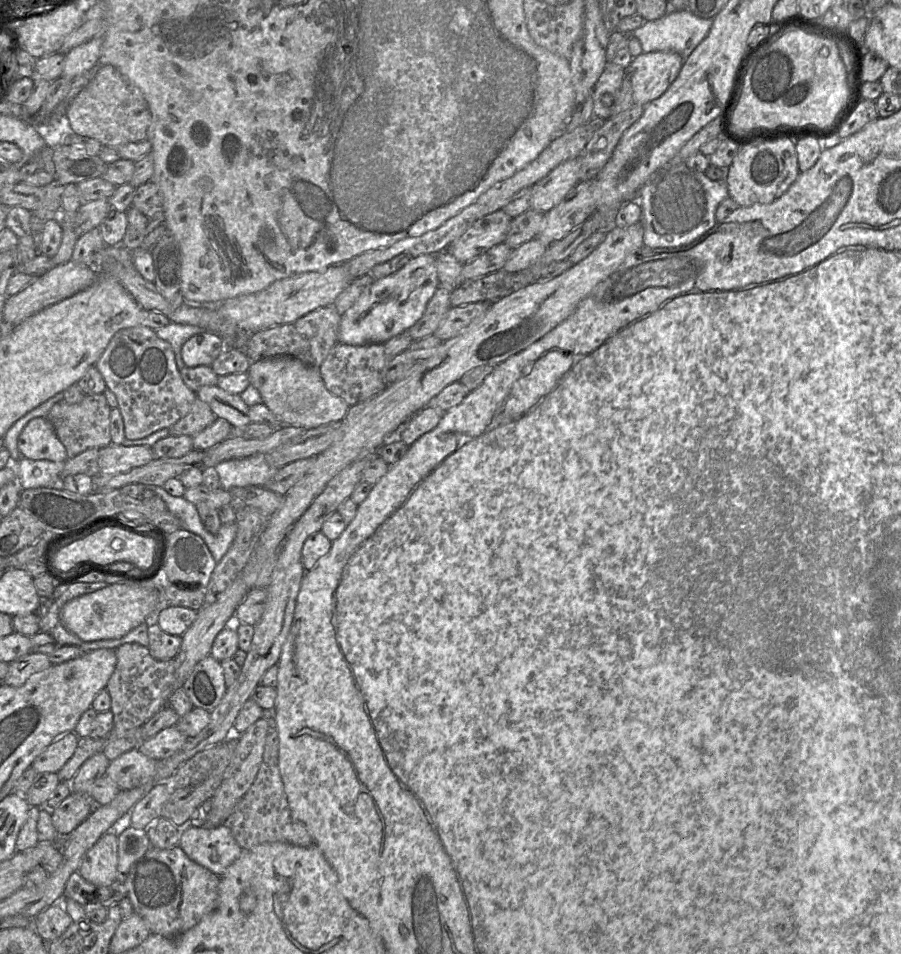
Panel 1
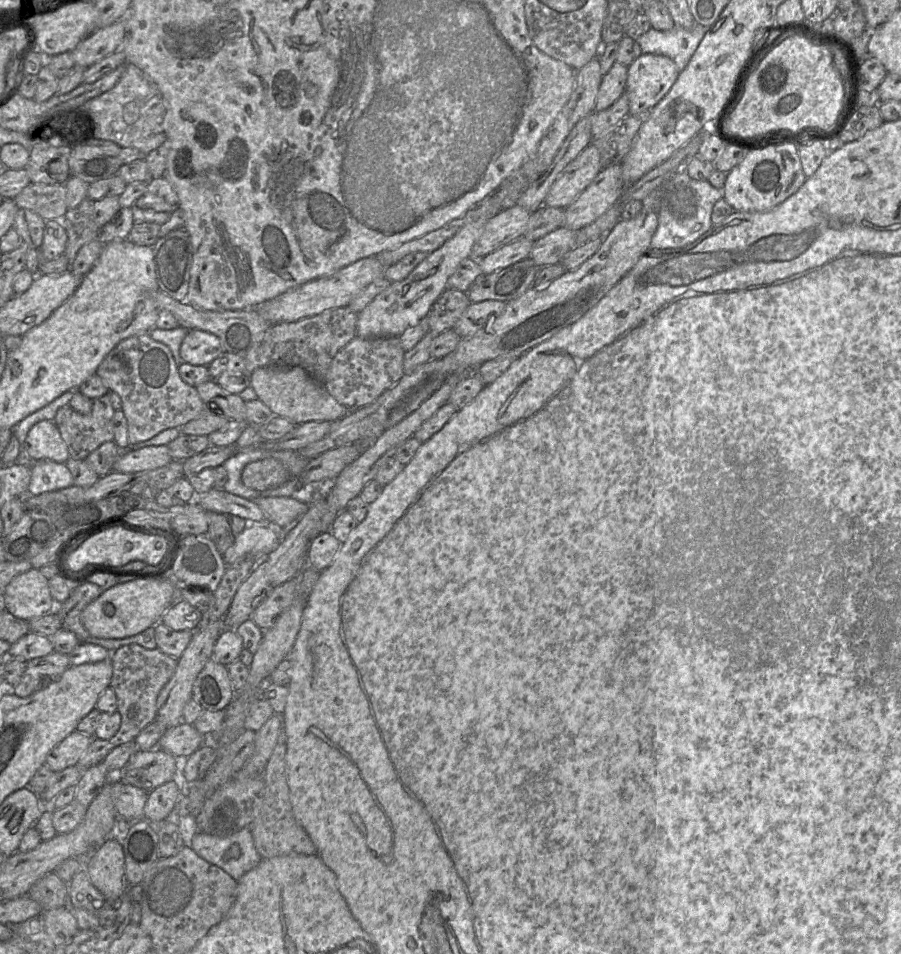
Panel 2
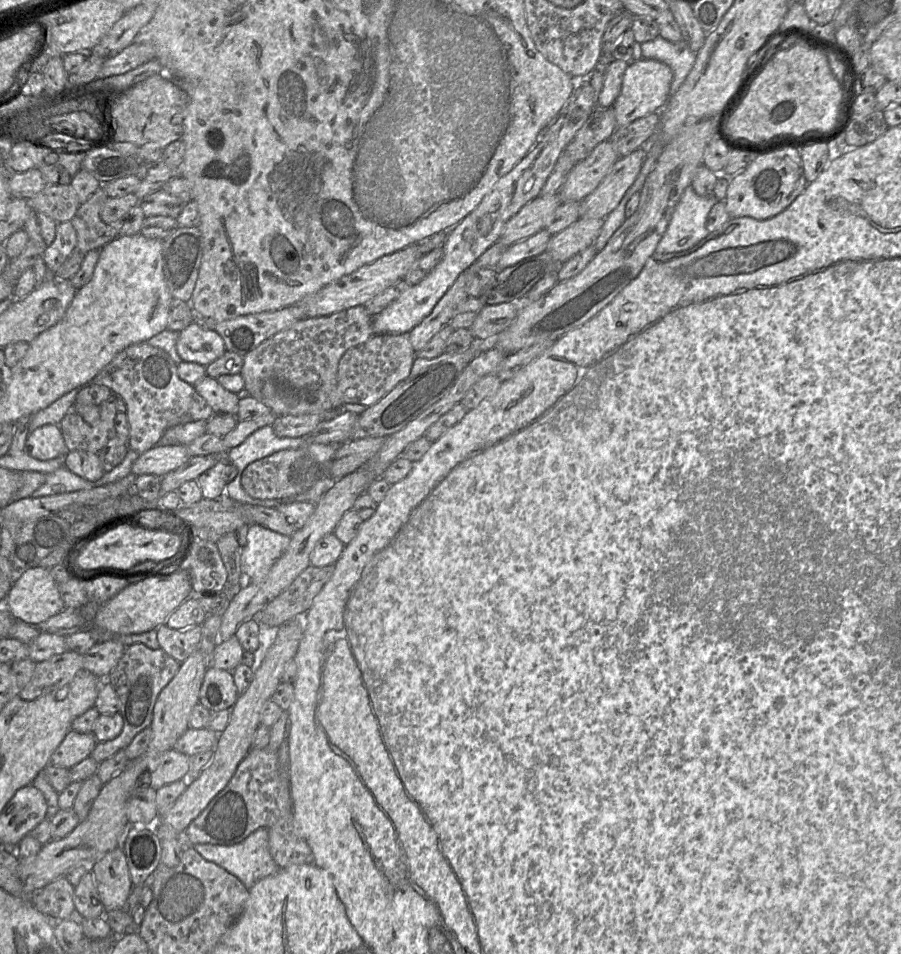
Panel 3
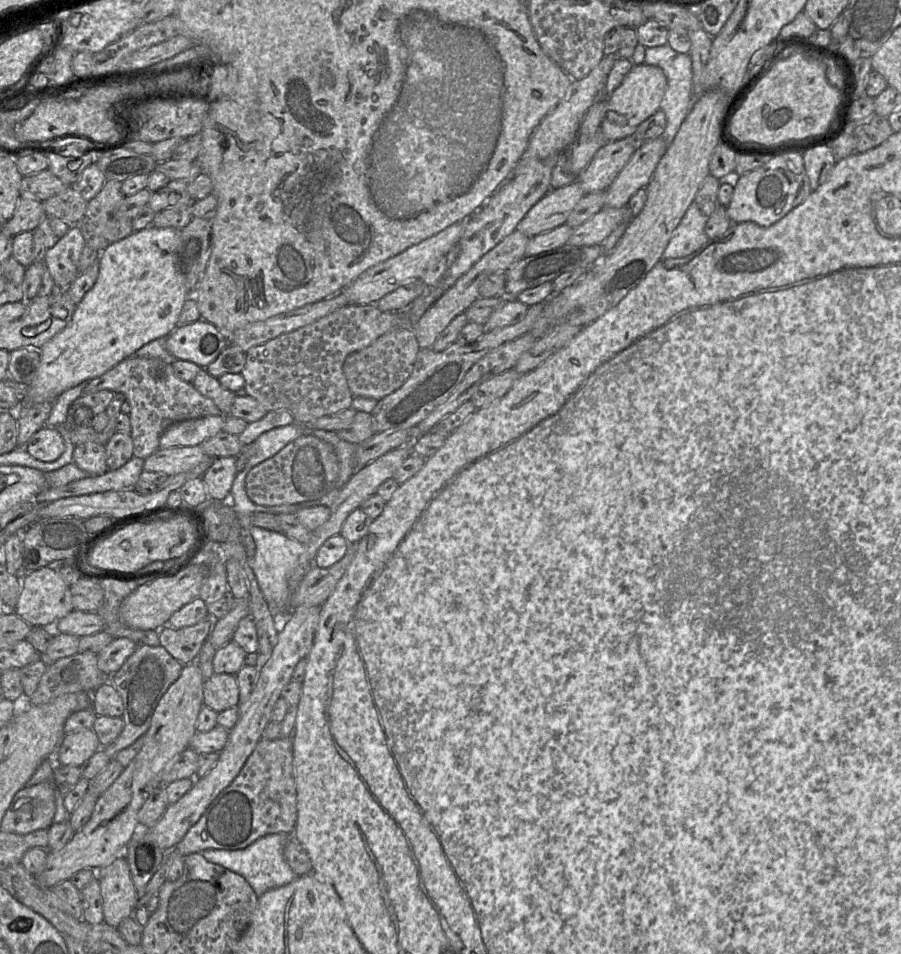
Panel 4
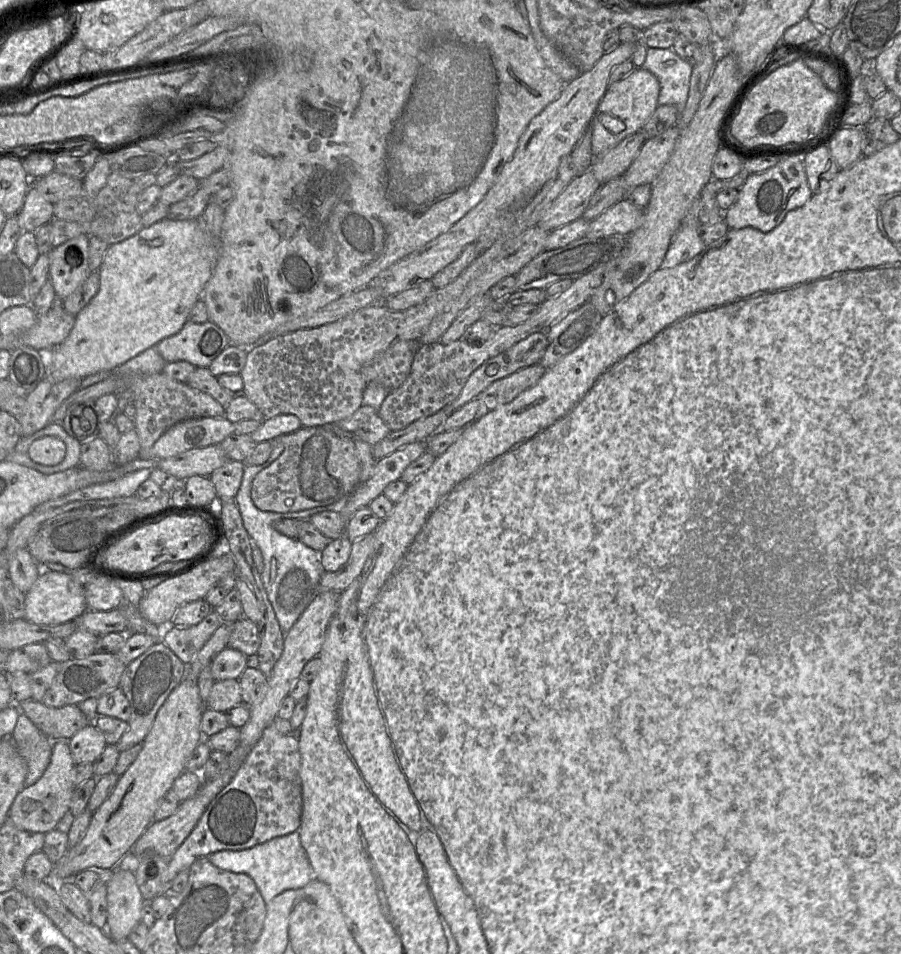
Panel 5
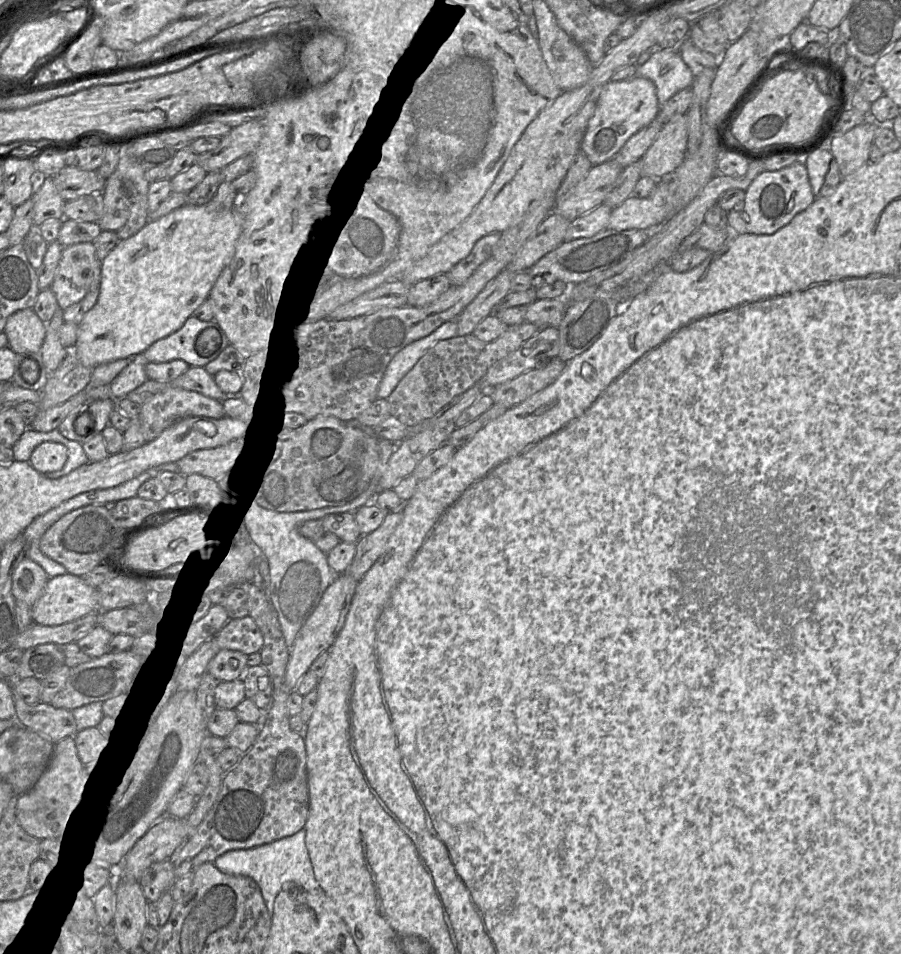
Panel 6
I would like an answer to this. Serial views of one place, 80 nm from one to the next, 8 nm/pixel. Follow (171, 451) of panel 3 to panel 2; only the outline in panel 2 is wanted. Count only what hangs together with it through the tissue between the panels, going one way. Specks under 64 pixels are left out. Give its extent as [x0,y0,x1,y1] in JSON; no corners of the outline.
[113,445,172,473]

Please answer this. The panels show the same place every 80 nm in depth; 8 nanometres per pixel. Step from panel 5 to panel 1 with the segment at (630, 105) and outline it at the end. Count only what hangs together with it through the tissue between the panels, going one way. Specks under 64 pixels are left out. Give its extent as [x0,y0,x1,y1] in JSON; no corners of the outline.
[626,51,684,106]

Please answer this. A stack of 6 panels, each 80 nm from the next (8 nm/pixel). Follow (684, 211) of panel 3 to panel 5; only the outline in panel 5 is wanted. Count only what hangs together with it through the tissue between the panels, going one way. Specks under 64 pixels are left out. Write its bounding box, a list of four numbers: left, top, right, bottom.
[662,210,706,268]

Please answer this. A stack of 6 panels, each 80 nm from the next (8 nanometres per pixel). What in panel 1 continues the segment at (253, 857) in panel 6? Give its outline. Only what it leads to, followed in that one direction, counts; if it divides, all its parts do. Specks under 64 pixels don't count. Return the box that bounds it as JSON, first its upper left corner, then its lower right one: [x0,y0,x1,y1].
[178,821,243,876]

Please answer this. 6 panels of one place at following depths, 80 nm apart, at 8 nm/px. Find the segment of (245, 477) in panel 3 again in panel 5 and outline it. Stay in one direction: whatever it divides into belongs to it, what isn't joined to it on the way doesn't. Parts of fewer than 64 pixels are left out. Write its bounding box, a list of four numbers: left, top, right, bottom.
[251,423,378,512]

